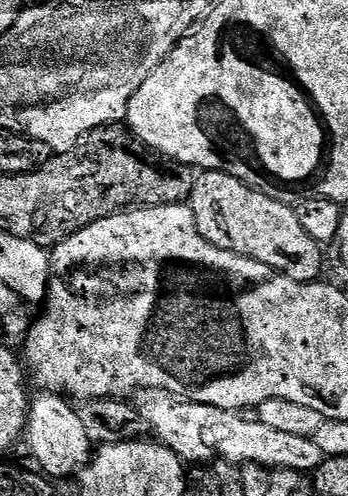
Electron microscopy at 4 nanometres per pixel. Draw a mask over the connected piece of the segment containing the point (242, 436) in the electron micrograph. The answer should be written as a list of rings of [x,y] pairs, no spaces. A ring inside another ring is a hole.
[[[162,389],[135,392],[132,402],[141,417],[154,431],[159,442],[172,449],[190,465],[202,465],[212,459],[230,465],[258,464],[267,469],[292,468],[306,475],[313,473],[324,458],[313,439],[277,432],[257,419],[246,419],[239,412],[217,409],[215,406],[188,402]]]

